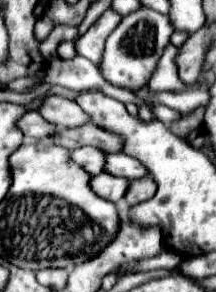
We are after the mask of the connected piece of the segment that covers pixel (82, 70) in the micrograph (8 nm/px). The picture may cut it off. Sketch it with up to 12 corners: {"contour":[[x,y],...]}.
{"contour":[[86,57],[48,63],[44,83],[74,91],[98,89],[140,107],[142,121],[154,121],[148,101],[106,83]]}

